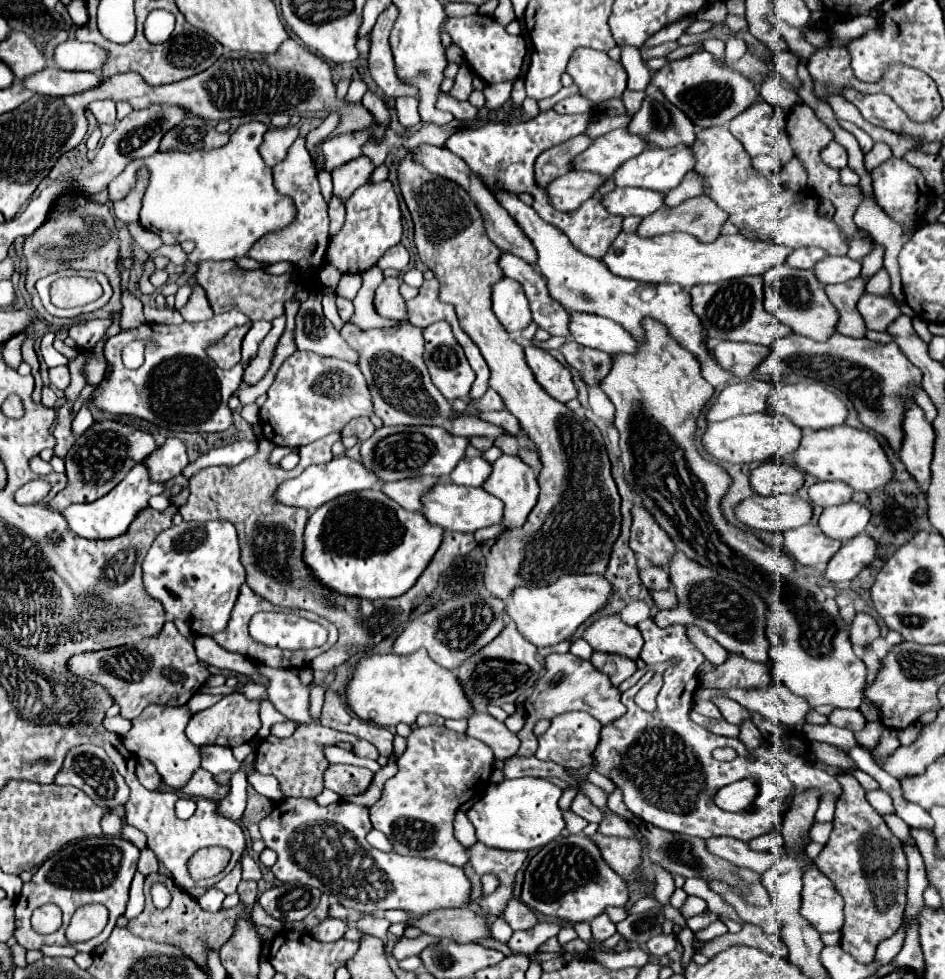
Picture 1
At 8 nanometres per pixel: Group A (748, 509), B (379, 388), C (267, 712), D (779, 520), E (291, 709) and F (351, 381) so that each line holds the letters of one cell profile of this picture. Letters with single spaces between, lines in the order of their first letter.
A D
B
C
E
F

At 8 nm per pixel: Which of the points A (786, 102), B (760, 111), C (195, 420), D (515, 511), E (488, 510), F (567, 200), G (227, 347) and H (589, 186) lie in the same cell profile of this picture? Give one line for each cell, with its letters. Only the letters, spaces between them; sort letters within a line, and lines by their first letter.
A
B
C
D
E
F H
G

